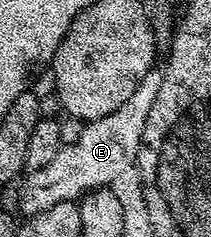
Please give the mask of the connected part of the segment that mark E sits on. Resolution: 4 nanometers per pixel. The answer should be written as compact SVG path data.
M152 68L142 79L142 83L138 83L138 91L134 91L134 95L130 95L130 99L122 103L118 111L97 121L87 122L82 135L78 135L74 143L61 145L54 159L46 163L46 167L31 170L19 182L20 198L17 199L16 205L24 212L23 216L29 218L42 211L50 211L54 203L79 202L91 189L108 187L119 172L133 168L140 150L142 127L146 127L150 107L154 107L154 99L158 99L158 87L162 87L163 78L163 68Z

